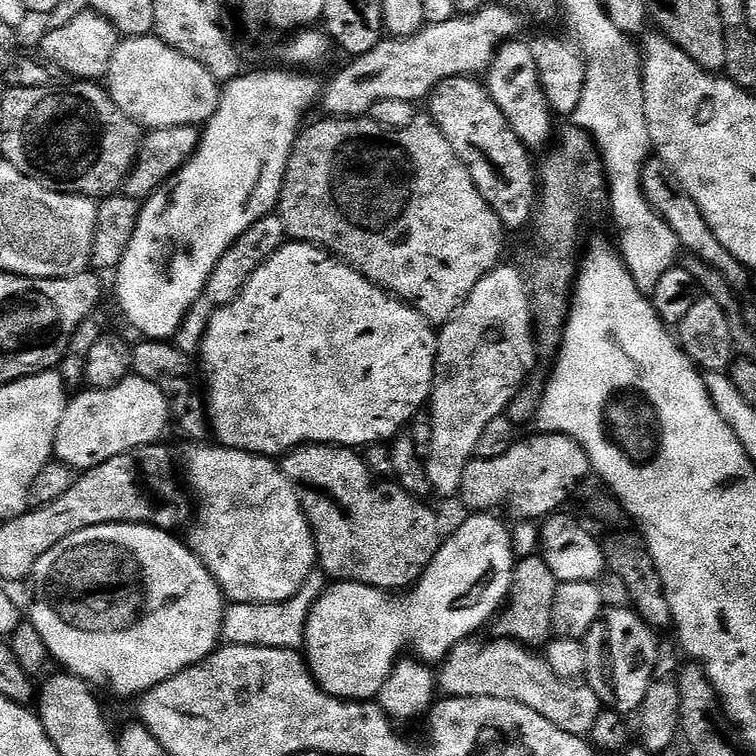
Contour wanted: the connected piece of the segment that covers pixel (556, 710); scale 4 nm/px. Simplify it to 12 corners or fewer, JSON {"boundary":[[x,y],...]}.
{"boundary":[[514,640],[455,644],[445,697],[506,698],[587,737],[602,705]]}

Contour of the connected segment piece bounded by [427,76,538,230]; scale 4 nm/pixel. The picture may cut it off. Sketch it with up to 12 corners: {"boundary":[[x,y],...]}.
{"boundary":[[446,78],[427,111],[505,229],[527,229],[538,168],[487,87]]}

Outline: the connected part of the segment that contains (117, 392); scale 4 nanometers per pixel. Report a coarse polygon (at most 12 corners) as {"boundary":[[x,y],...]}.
{"boundary":[[154,382],[69,399],[54,456],[73,470],[157,443],[170,405]]}

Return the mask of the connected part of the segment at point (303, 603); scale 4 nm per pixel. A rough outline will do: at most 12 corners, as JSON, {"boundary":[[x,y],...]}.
{"boundary":[[317,570],[294,598],[224,610],[225,641],[303,649],[324,593]]}

